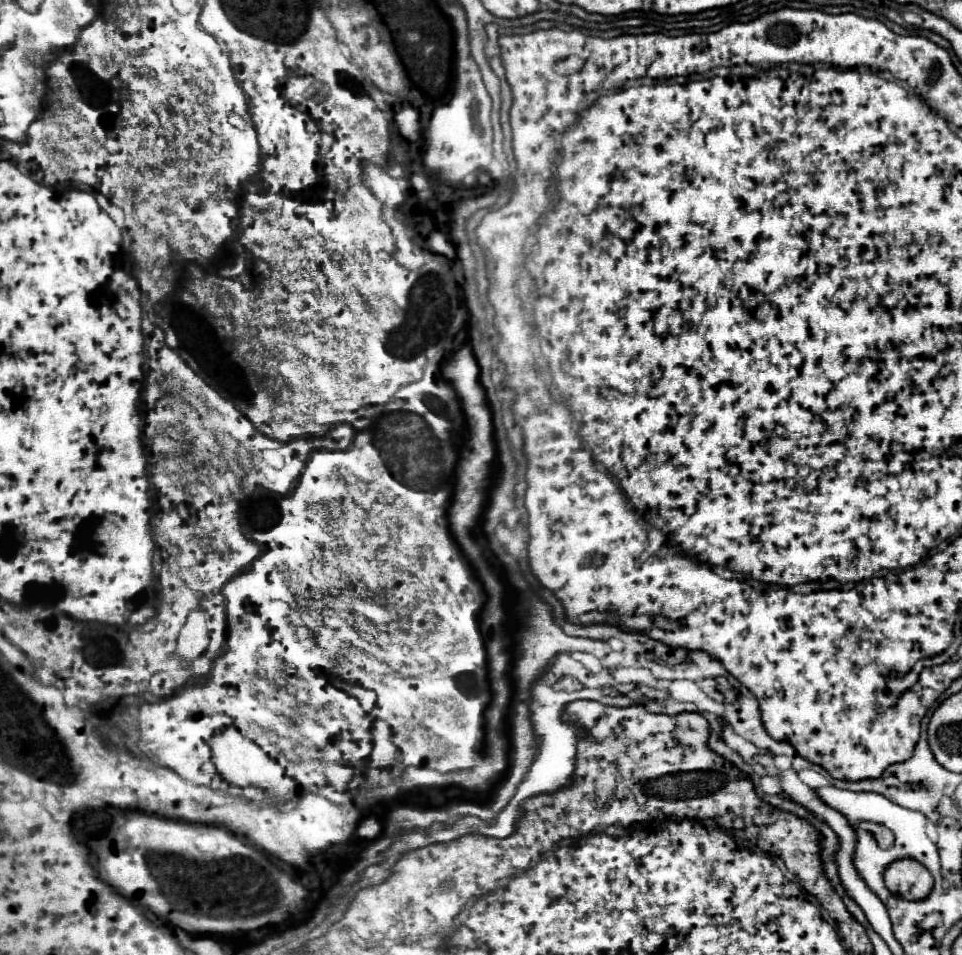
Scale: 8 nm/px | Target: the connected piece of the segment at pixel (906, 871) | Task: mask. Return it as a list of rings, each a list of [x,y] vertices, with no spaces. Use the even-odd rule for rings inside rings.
[[[901,858],[899,862],[891,862],[883,878],[887,890],[905,900],[921,900],[933,888],[933,876],[921,862],[915,862],[913,858]]]

